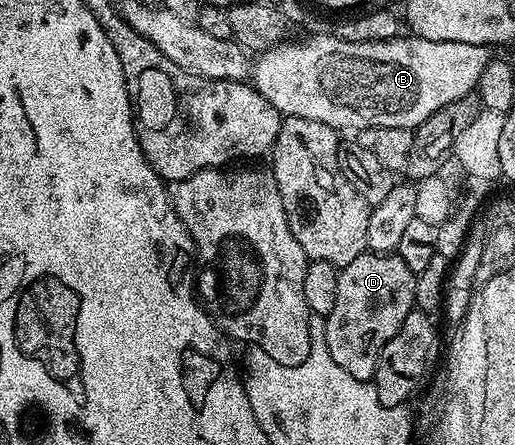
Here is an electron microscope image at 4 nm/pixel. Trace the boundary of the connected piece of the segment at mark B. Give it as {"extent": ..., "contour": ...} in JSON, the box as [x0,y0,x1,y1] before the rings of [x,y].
{"extent":[252,33,492,132],"contour":[[[337,33],[314,34],[303,42],[285,40],[259,53],[252,62],[252,85],[284,116],[320,120],[333,130],[357,132],[369,126],[414,130],[428,116],[471,93],[480,80],[480,72],[492,60],[488,46],[463,42],[433,42],[413,36],[389,38],[383,42],[349,42]]]}

